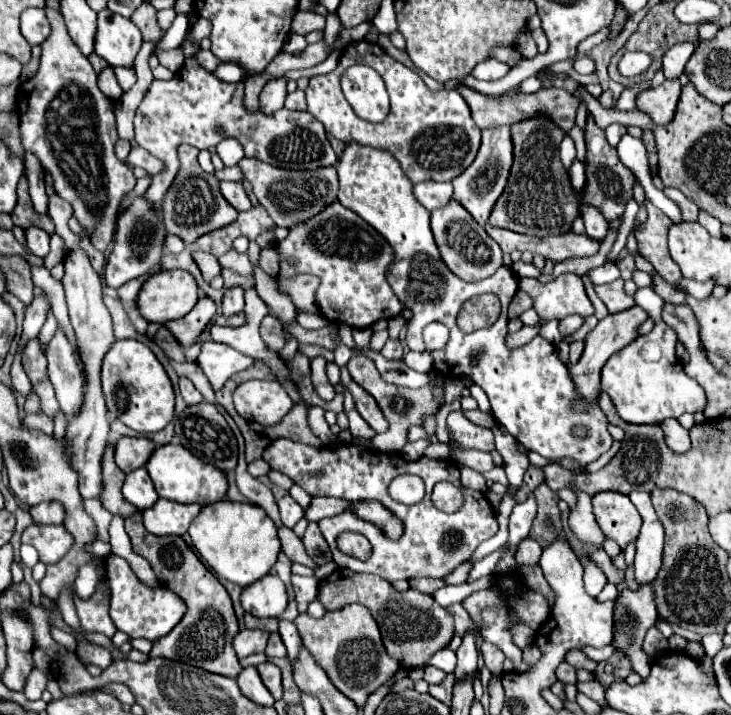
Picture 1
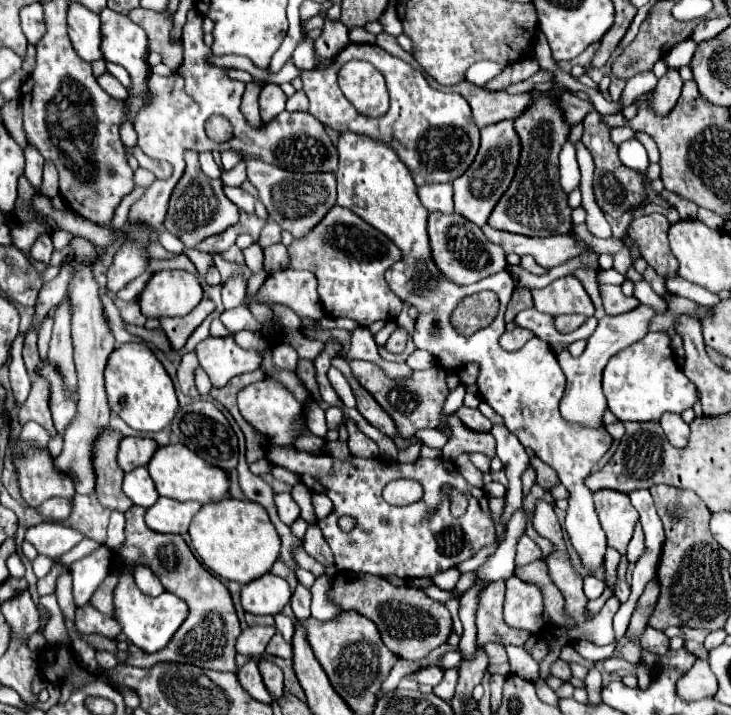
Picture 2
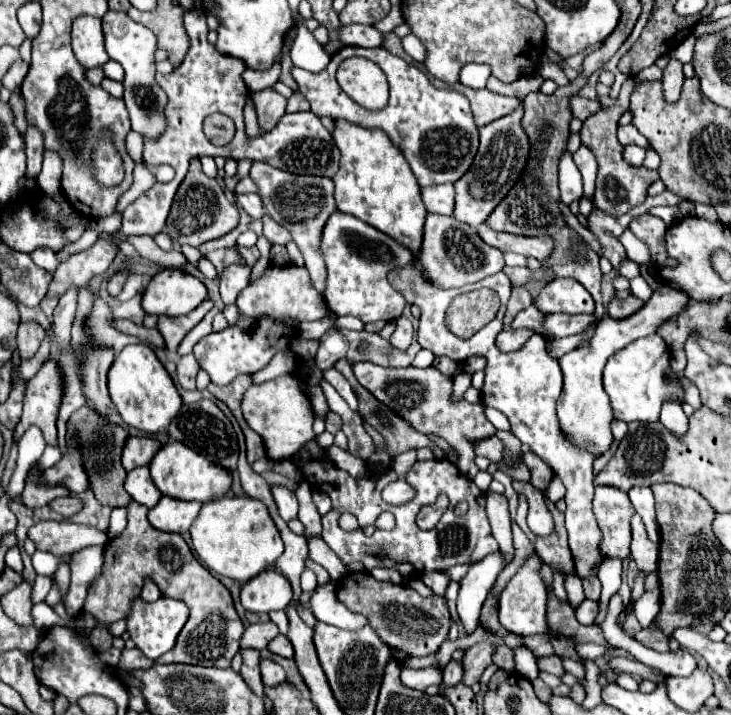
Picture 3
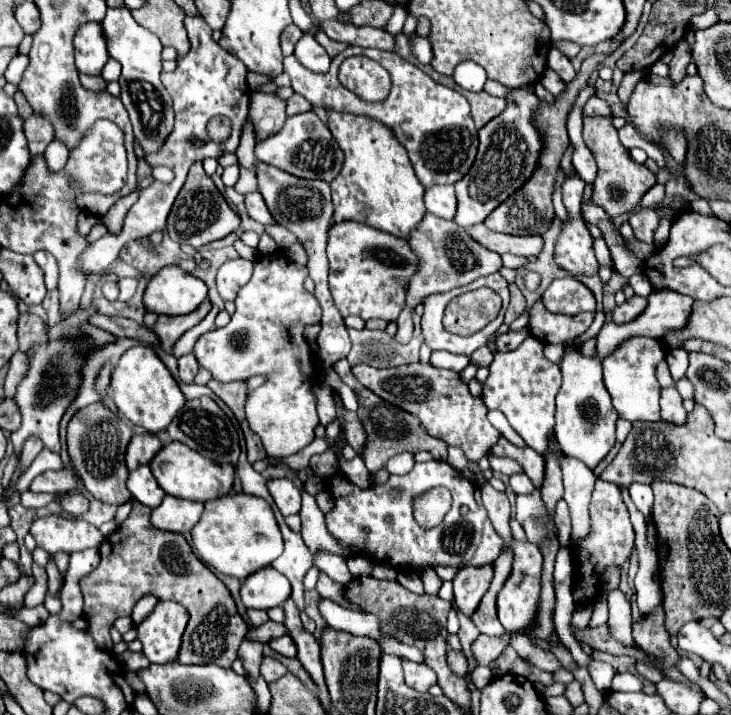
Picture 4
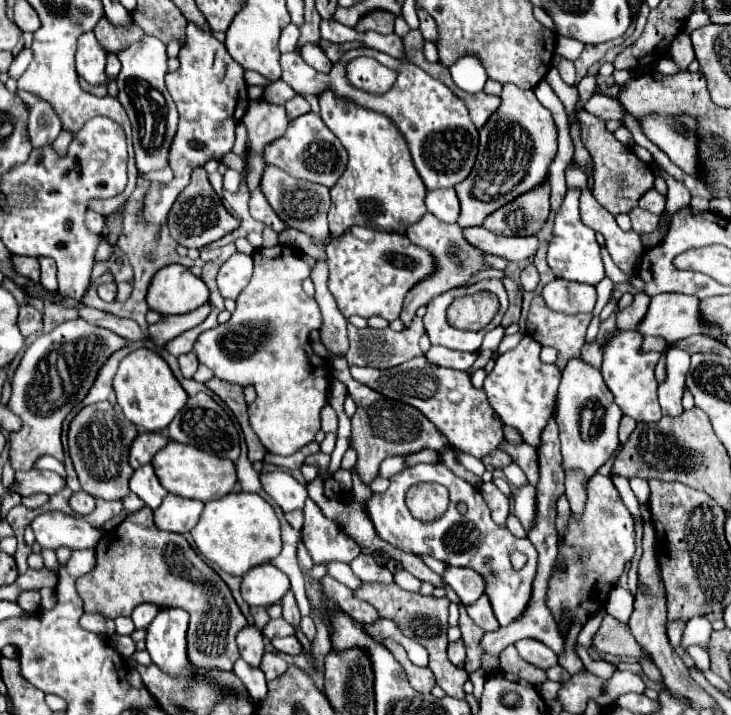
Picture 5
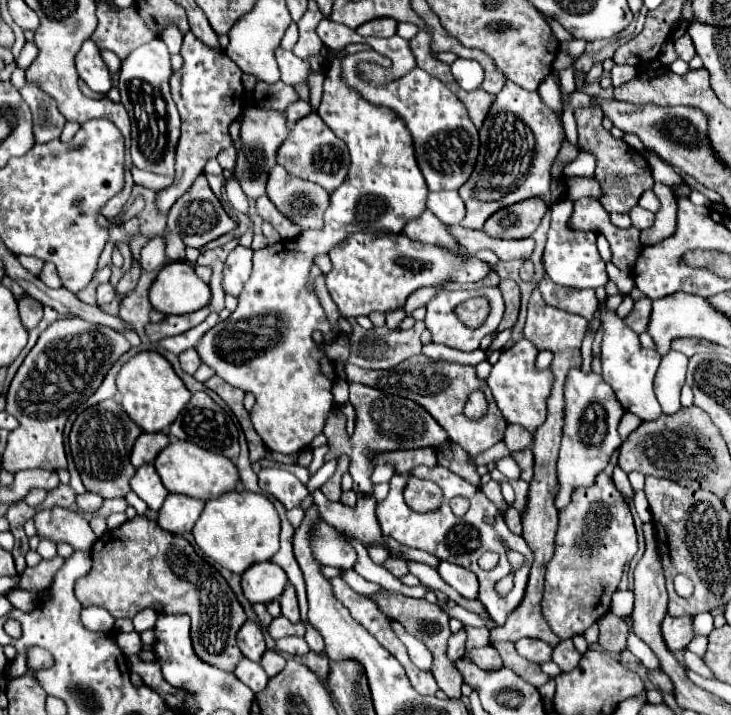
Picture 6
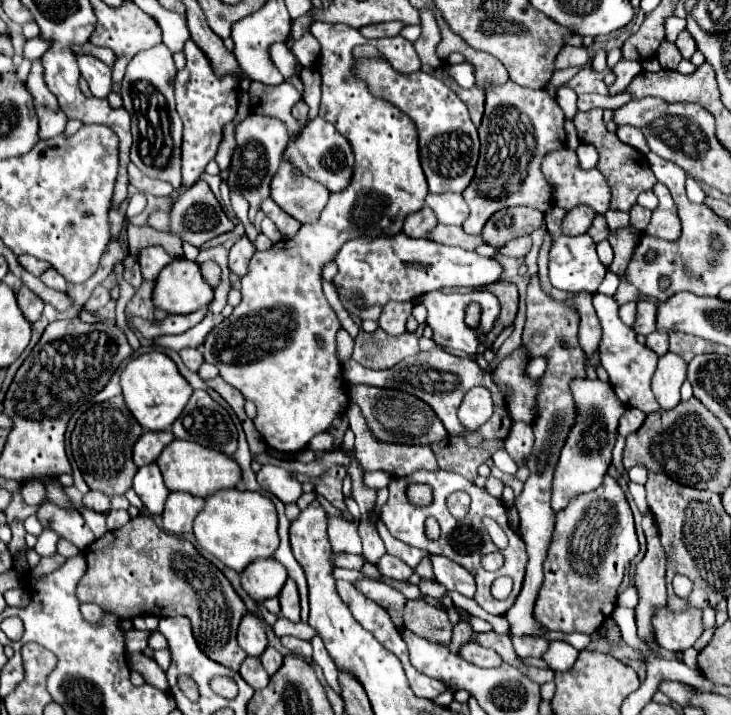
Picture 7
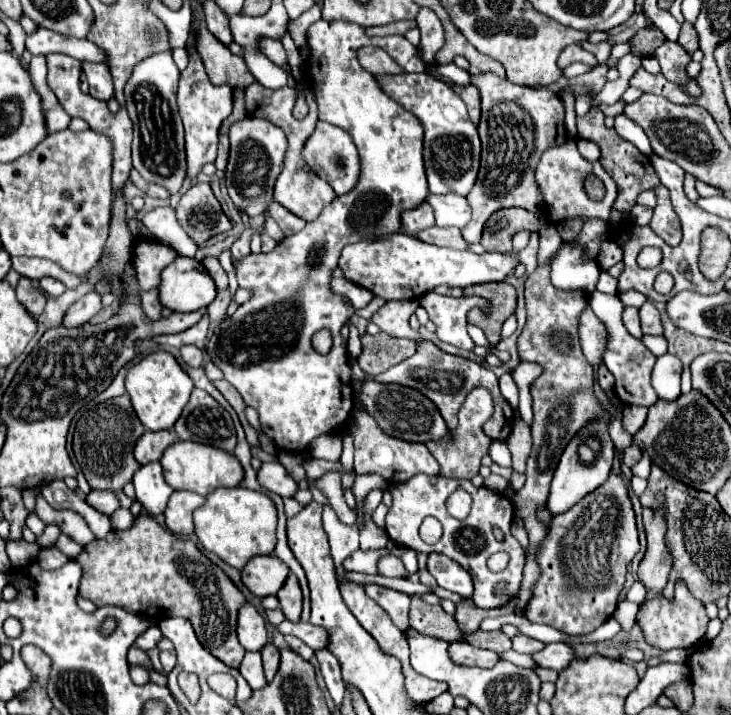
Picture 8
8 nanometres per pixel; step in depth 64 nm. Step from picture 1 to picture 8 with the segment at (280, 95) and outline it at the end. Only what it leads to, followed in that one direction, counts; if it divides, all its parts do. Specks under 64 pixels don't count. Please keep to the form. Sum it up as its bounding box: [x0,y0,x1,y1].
[226,118,286,216]

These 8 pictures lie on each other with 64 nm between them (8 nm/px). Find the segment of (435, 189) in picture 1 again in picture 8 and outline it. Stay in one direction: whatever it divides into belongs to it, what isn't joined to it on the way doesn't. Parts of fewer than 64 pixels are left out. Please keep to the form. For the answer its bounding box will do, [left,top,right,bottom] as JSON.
[426,194,470,228]

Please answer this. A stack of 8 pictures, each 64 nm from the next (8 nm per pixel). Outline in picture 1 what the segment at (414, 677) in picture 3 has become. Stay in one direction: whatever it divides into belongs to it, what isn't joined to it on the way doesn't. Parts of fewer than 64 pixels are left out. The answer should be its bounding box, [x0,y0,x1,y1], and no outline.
[424,666,446,684]

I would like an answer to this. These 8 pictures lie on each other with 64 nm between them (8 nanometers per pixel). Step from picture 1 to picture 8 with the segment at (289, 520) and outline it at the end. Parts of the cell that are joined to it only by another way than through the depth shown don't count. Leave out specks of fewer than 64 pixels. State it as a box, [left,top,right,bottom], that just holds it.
[258,462,298,498]

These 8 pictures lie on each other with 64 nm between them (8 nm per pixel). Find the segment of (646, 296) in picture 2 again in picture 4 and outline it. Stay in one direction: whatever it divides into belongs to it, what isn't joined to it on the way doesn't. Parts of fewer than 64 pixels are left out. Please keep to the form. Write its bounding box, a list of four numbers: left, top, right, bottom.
[630,274,652,296]

